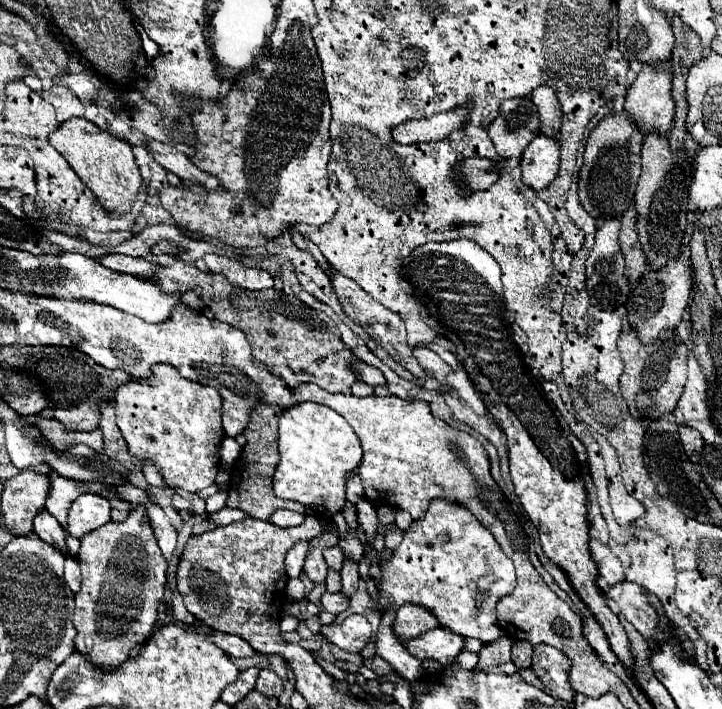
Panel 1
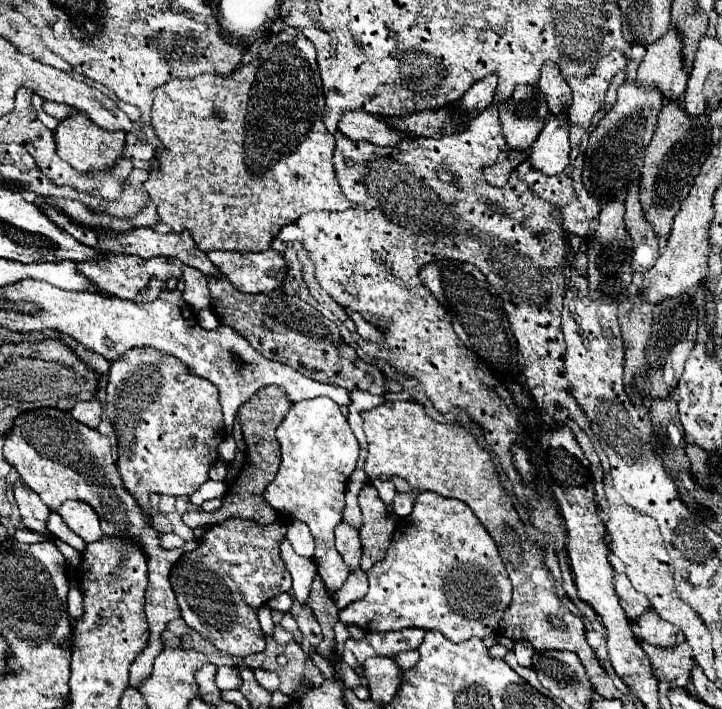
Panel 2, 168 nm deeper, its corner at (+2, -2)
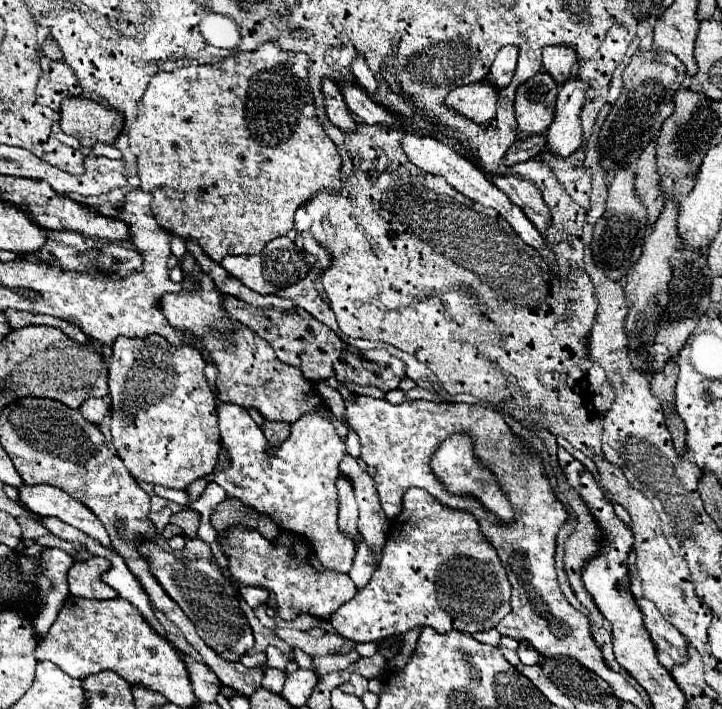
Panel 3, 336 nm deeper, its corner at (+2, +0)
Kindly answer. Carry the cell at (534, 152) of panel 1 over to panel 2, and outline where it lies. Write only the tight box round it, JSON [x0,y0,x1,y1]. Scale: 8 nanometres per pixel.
[530,113,570,175]

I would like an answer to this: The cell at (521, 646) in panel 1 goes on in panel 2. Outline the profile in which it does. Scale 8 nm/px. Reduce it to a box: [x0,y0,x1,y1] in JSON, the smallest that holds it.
[514,641,534,667]

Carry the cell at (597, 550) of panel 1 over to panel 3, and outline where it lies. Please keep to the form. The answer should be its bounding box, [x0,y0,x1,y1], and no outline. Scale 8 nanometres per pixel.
[634,597,688,661]

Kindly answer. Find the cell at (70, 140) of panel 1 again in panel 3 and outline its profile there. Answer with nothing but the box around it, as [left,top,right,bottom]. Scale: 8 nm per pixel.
[60,97,124,147]

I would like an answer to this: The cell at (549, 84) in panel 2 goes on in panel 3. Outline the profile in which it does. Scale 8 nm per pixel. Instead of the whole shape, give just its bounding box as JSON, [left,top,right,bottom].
[542,45,578,83]

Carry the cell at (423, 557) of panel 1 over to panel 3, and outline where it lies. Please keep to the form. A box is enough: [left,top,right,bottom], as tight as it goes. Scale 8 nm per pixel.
[330,489,512,643]

